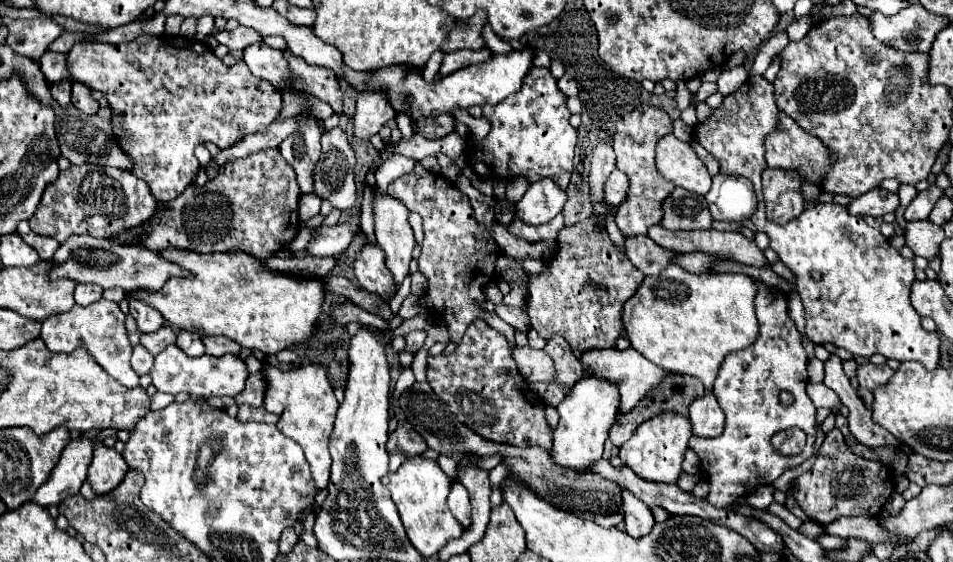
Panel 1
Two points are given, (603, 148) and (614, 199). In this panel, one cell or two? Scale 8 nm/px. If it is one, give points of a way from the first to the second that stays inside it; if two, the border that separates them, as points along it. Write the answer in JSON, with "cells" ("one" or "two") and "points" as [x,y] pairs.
{"cells":"two","points":[[603,202],[604,182],[606,182],[606,179],[610,176],[610,173],[612,173],[612,171],[614,171],[615,168]]}

